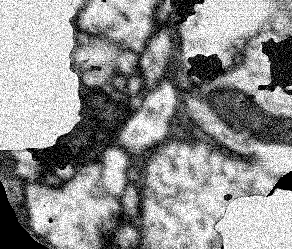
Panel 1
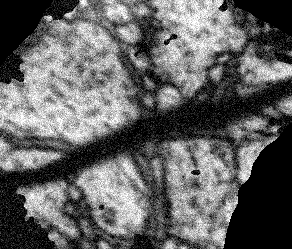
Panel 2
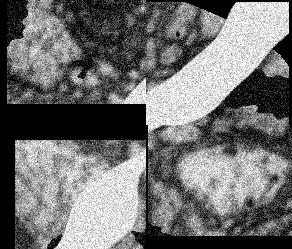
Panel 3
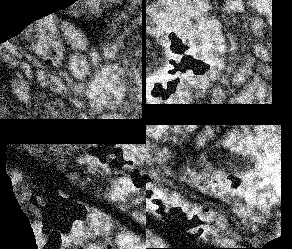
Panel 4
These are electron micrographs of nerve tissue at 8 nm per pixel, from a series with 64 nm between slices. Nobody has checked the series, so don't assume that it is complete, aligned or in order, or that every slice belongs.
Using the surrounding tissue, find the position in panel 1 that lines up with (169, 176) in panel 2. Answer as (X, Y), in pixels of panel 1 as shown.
(147, 27)

